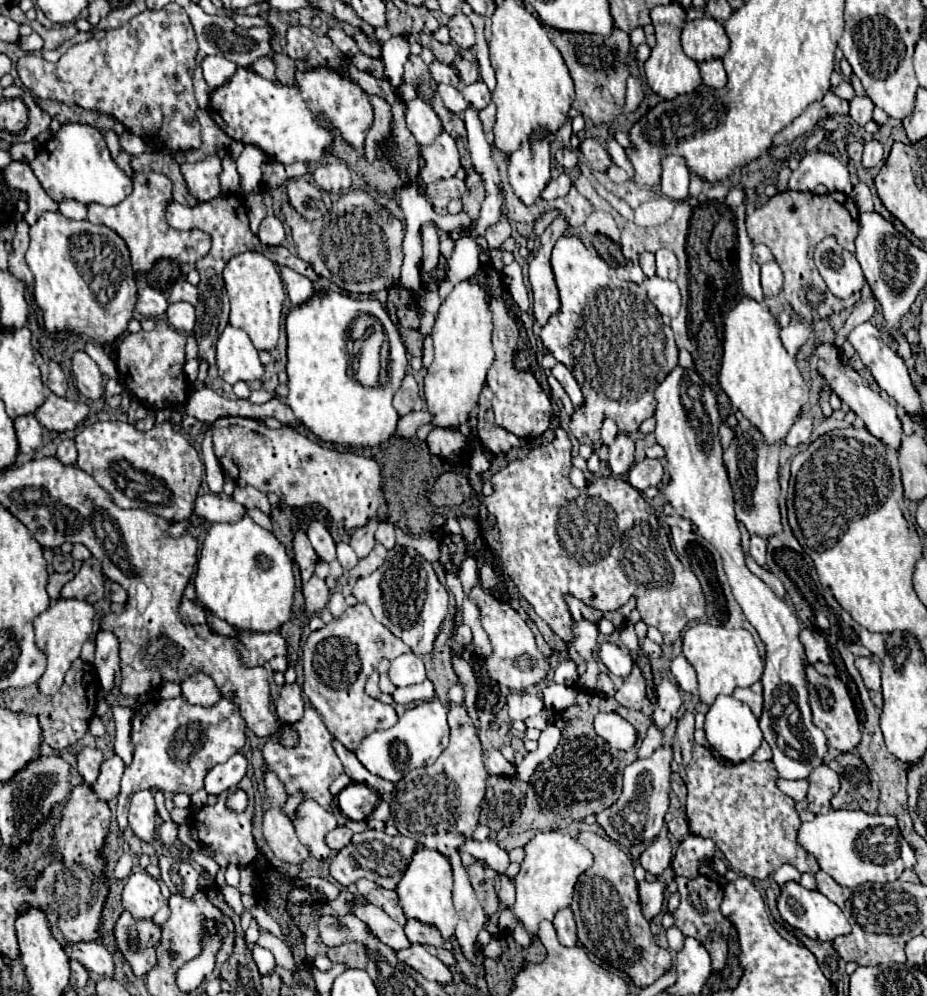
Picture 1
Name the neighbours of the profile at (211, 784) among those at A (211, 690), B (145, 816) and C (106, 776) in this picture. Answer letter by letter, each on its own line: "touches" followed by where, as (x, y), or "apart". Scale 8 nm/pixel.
A: apart
B: apart
C: apart

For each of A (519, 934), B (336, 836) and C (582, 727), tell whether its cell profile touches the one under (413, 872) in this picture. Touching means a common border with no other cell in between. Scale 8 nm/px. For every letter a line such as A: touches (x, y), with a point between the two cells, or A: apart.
A: apart
B: apart
C: apart

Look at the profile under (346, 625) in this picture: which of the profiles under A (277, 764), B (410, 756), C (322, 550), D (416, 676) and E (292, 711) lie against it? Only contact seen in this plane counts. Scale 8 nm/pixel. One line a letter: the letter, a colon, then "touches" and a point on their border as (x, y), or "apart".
A: touches (322, 720)
B: touches (378, 730)
C: apart
D: touches (399, 655)
E: touches (303, 695)

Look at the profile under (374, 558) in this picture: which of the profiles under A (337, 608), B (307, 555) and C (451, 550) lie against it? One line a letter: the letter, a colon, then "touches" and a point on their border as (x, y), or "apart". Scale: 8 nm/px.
A: apart
B: apart
C: apart

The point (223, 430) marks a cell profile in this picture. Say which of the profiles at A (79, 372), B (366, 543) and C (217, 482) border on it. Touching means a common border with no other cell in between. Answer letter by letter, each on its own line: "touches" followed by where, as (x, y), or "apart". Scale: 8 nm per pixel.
A: apart
B: touches (363, 525)
C: touches (213, 451)

